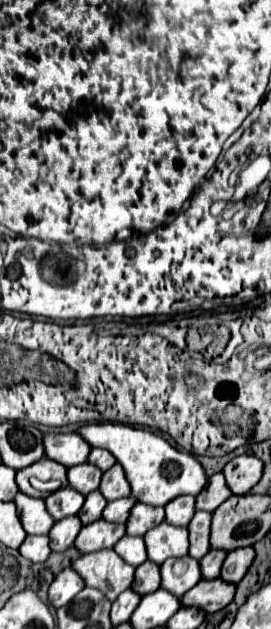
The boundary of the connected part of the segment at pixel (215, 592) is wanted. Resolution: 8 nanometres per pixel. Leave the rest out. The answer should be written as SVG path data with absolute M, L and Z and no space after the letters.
M221 579L197 583L181 599L181 607L199 607L203 613L217 613L227 607L235 597L235 585Z

